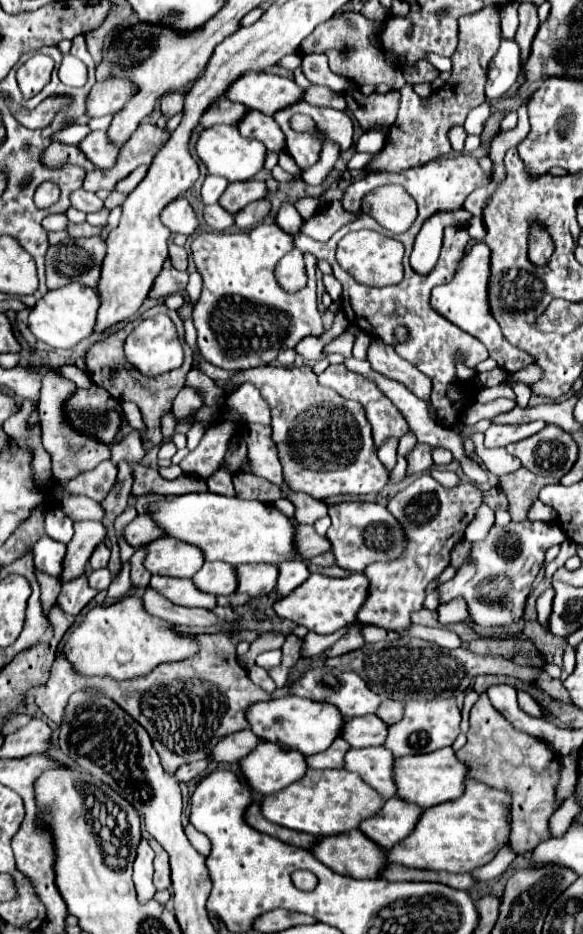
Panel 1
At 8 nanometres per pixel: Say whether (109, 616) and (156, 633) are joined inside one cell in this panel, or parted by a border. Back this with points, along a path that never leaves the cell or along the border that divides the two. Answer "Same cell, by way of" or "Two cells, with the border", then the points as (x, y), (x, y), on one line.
Same cell, by way of (133, 630)

